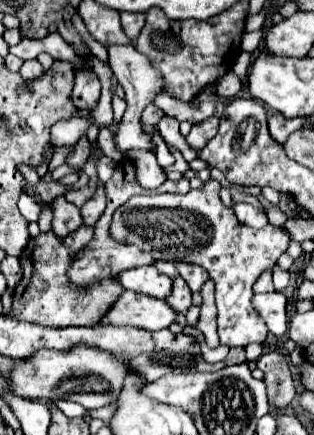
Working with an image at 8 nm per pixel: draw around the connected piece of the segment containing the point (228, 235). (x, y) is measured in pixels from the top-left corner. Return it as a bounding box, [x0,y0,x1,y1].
[110,178,290,346]

